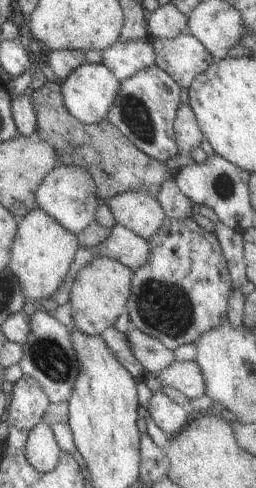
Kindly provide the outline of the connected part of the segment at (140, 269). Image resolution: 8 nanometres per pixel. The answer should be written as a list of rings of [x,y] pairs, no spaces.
[[[165,216],[158,230],[146,240],[151,249],[147,259],[131,271],[129,298],[124,308],[131,326],[159,340],[172,351],[177,346],[194,342],[211,328],[226,322],[226,299],[231,283],[216,235],[204,231],[191,218],[171,219]]]

